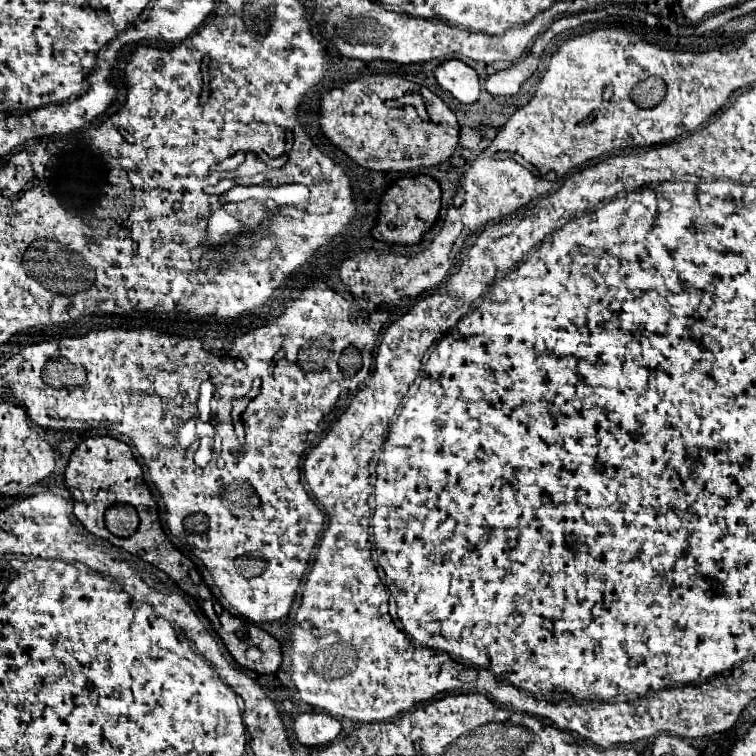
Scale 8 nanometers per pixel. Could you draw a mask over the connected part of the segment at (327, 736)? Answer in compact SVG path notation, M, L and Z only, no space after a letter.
M309 712L293 718L293 732L297 742L303 746L325 746L339 736L341 724L329 714Z

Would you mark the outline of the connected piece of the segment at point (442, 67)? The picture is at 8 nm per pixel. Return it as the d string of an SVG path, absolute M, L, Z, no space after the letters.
M461 60L441 62L435 68L435 78L443 90L451 92L451 96L463 104L473 104L479 98L479 76Z

